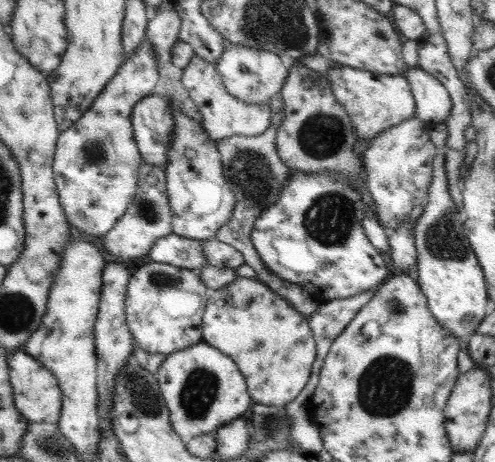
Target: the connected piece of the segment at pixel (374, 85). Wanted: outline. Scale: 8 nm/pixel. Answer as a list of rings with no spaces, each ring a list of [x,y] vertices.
[[[403,40],[402,57],[406,64],[406,70],[402,74],[396,74],[395,76],[357,70],[350,66],[343,66],[341,63],[333,63],[328,68],[325,77],[331,85],[337,102],[341,103],[341,106],[351,117],[354,133],[357,137],[354,150],[362,163],[364,160],[363,153],[366,149],[365,144],[375,138],[376,134],[392,126],[397,126],[416,114],[416,102],[408,86],[405,72],[418,66],[419,47],[419,43],[416,40]]]

